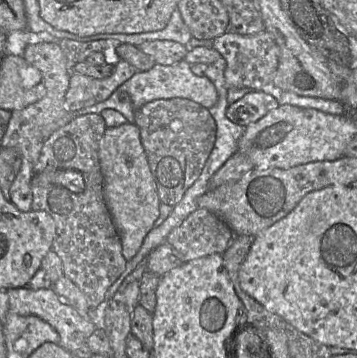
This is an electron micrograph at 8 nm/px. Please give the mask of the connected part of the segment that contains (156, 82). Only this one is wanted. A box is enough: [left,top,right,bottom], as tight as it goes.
[72,60,218,123]

